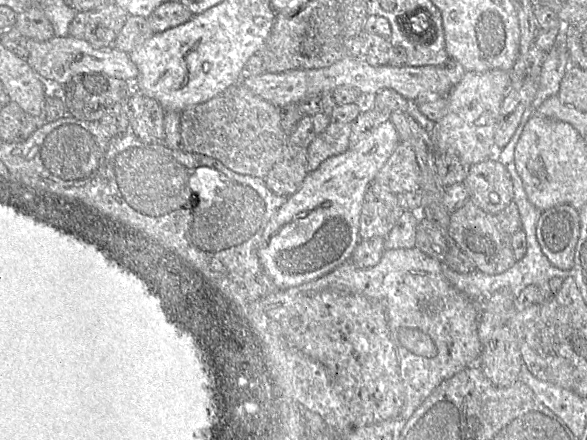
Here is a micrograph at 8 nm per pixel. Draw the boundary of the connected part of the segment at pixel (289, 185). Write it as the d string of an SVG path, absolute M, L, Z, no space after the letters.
M288 144L264 181L273 193L288 198L296 193L307 173L307 149Z

